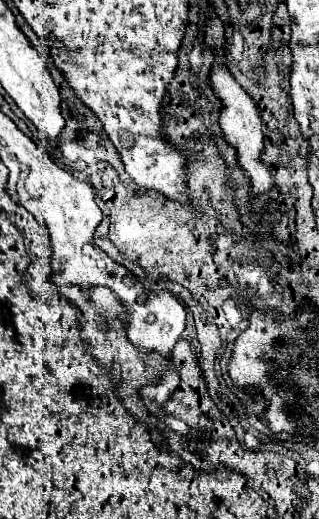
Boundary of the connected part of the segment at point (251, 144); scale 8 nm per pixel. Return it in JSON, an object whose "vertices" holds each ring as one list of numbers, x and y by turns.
{"vertices":[[218,62,212,66,210,84,212,84,214,92,218,94,218,98,224,102,224,110,220,114,220,126,224,130,228,144,232,144,236,148,240,166,252,180,252,196,260,194,260,192,268,192,274,186,274,182,272,182,268,168,260,162,260,152,264,148,264,134,262,134,262,120,260,120,256,102,240,88,240,84,236,84,236,80,230,76,230,72,224,66,220,66]]}

